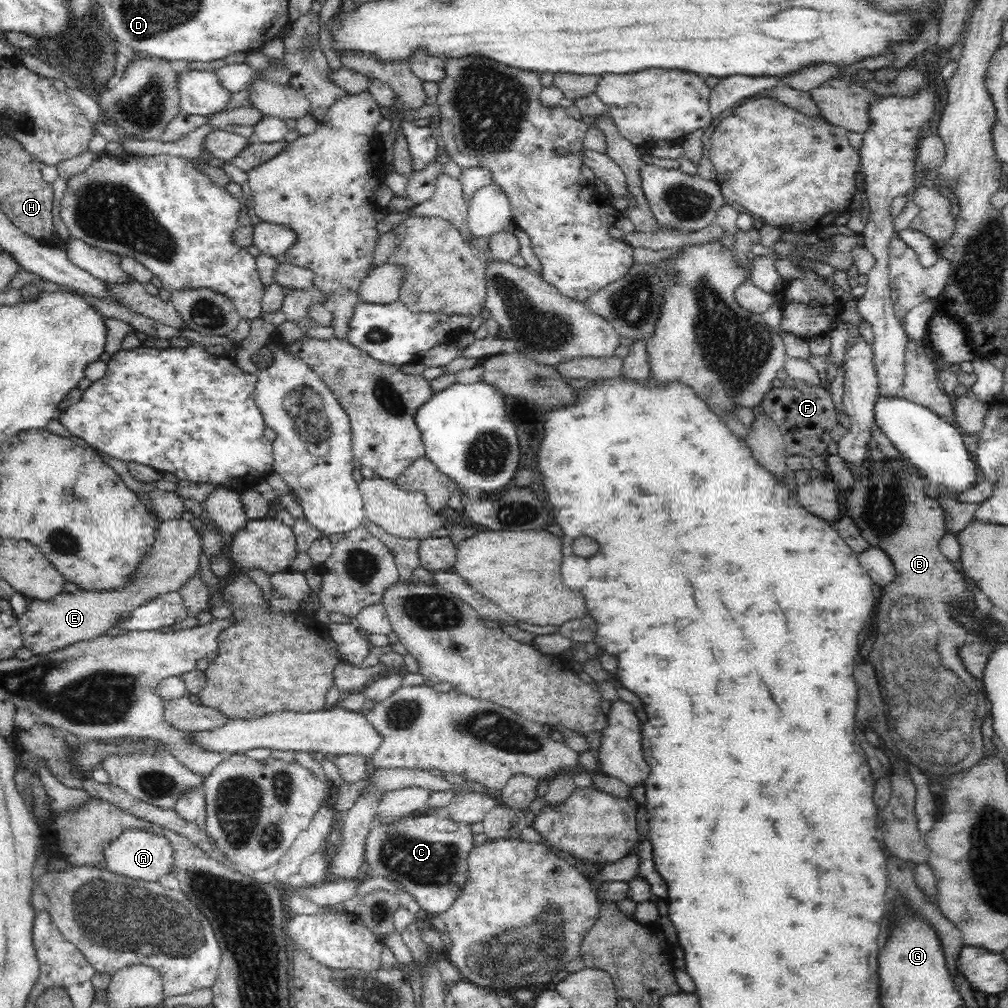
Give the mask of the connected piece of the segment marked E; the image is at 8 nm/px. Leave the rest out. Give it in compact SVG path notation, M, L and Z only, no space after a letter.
M183 518L160 522L153 548L141 561L139 570L132 574L127 586L105 592L78 589L75 593L57 594L49 601L29 600L26 611L17 618L23 646L32 650L34 655L43 655L84 639L98 638L108 629L118 626L130 611L154 597L177 591L199 570L203 548L196 524Z

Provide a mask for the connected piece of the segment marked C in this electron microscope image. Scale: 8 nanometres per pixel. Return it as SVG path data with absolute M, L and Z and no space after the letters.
M426 807L422 813L398 818L390 824L372 824L365 840L365 869L369 876L383 876L401 882L422 910L440 915L451 908L468 879L467 858L470 850L475 847L472 838L474 833L470 826L452 820L447 807Z

